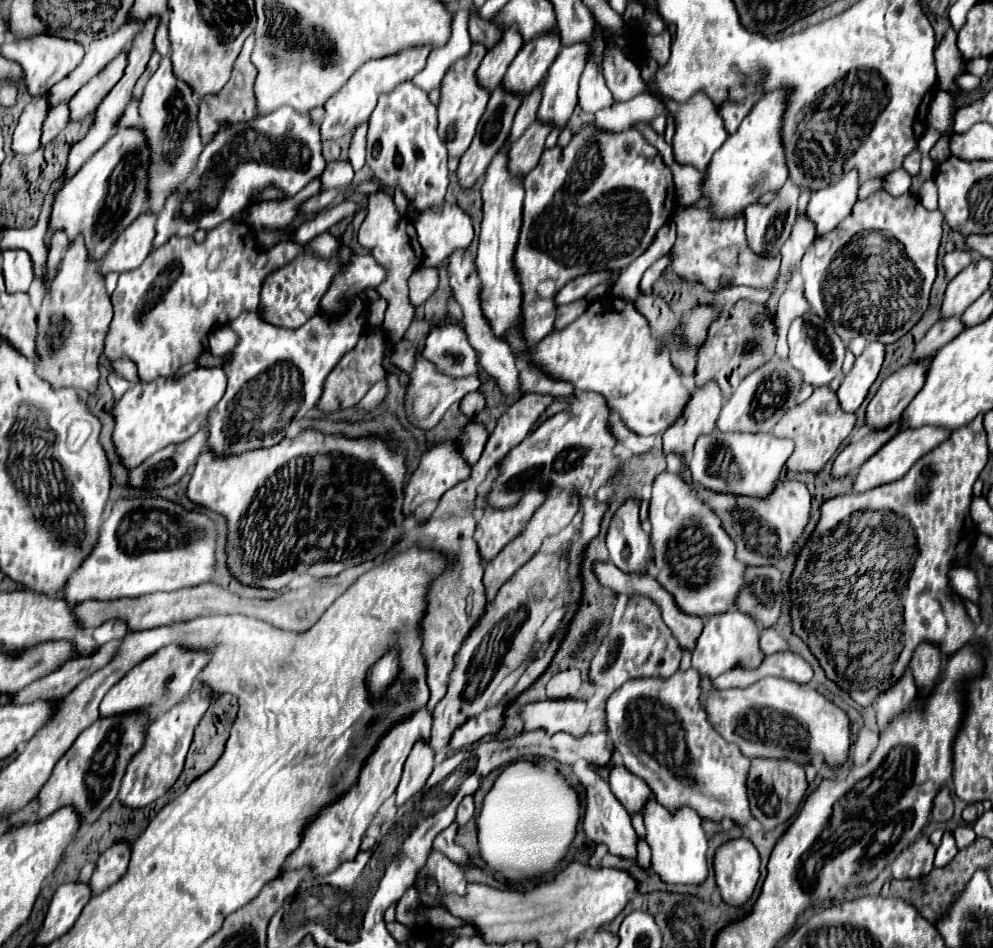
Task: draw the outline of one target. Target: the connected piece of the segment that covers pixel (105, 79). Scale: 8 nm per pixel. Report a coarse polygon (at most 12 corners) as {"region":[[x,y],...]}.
{"region":[[117,55],[69,101],[71,121],[95,113],[123,77],[127,55]]}

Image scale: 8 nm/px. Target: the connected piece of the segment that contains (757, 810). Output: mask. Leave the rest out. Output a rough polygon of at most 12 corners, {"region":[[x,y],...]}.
{"region":[[751,759],[751,815],[771,831],[797,811],[805,769]]}

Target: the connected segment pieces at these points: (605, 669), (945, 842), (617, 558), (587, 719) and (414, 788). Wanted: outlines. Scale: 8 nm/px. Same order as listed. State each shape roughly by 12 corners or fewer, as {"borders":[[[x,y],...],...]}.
{"borders":[[[649,597],[629,599],[591,661],[607,693],[671,677],[681,647]],[[945,831],[937,847],[935,867],[957,855],[953,831]],[[625,499],[607,531],[609,557],[627,573],[651,565],[641,499]],[[545,699],[519,711],[527,731],[581,737],[603,717],[581,699]],[[429,739],[417,741],[405,761],[397,805],[423,789],[435,755]]]}

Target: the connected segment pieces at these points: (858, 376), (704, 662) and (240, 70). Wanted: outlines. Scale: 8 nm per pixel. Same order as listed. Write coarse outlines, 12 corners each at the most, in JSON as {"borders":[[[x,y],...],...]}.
{"borders":[[[869,343],[843,377],[837,397],[855,413],[883,363],[883,345]],[[741,611],[711,615],[693,667],[711,679],[763,659],[759,629]],[[249,35],[221,93],[201,99],[201,141],[211,141],[223,121],[249,121],[257,113],[249,63]]]}

